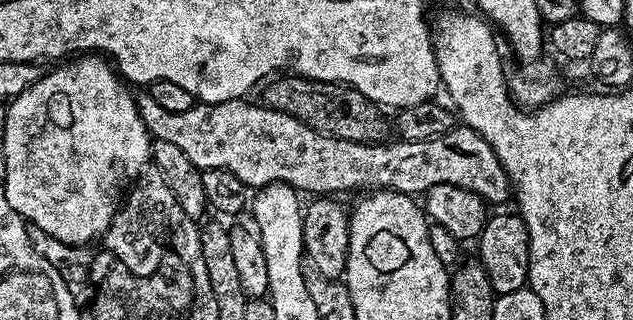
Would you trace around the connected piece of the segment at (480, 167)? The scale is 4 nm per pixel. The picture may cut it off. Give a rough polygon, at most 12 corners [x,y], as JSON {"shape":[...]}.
{"shape":[[251,99],[165,111],[152,138],[200,171],[300,194],[511,197],[470,127],[428,141],[327,137]]}

